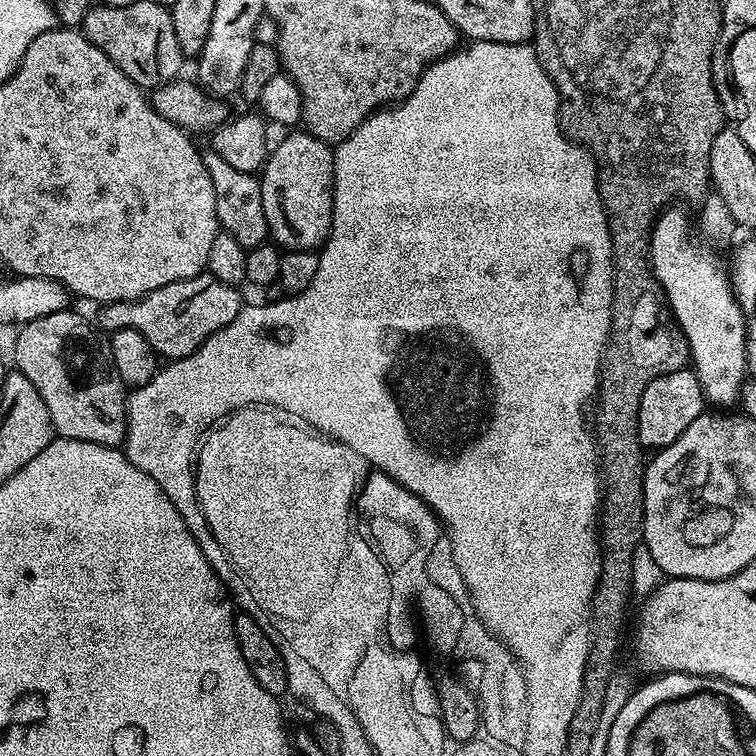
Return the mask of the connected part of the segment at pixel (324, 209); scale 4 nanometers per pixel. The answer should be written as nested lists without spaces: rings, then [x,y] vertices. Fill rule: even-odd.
[[[292,130],[280,145],[269,151],[258,179],[262,186],[262,206],[266,210],[266,222],[271,239],[281,249],[316,250],[328,239],[332,229],[334,210],[334,148],[333,145],[314,138],[306,130]]]

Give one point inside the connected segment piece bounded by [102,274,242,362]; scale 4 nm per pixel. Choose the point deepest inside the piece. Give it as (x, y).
(176, 319)

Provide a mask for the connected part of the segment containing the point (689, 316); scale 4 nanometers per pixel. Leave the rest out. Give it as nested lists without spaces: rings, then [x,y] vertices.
[[[669,206],[656,217],[656,225],[652,227],[650,267],[664,290],[666,308],[671,319],[686,338],[690,364],[702,386],[705,401],[712,406],[732,406],[728,404],[735,405],[739,401],[748,372],[748,339],[744,315],[730,287],[730,276],[725,265],[724,268],[720,265],[719,258],[707,248],[709,245],[703,239],[692,240],[693,221],[691,224],[687,214],[680,208],[683,207]]]

